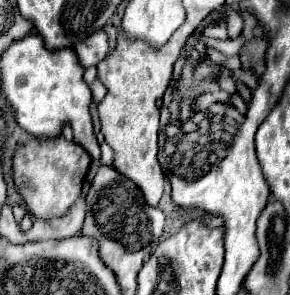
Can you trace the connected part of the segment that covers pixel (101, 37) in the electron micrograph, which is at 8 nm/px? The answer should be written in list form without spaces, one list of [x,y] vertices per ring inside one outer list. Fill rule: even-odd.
[[[104,31],[94,33],[92,37],[84,39],[80,45],[76,45],[74,51],[76,51],[78,61],[80,61],[82,67],[96,67],[110,53],[108,37],[106,37]]]

